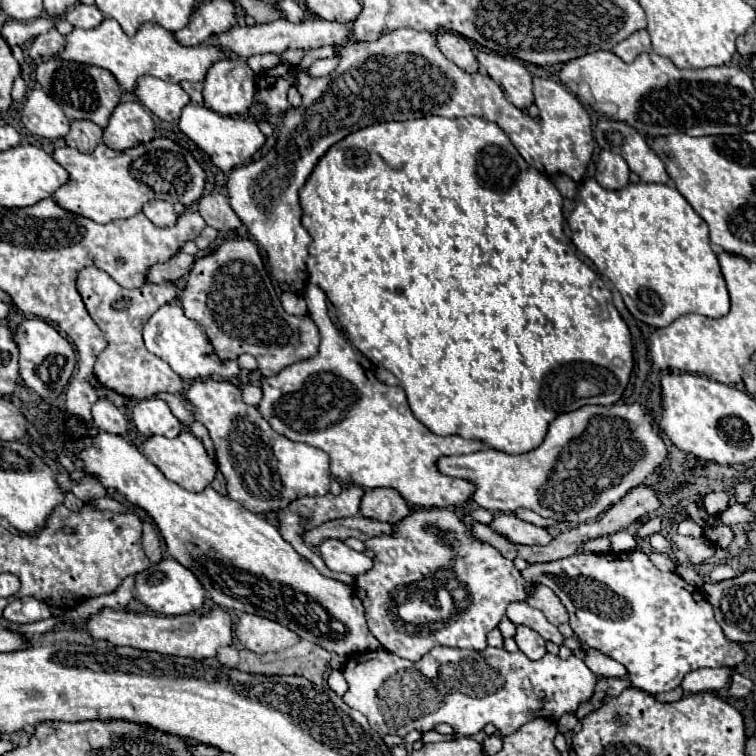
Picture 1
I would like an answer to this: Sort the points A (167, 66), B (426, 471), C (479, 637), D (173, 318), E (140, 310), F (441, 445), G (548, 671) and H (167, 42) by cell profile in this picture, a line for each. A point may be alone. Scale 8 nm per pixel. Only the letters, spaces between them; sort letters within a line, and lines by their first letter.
A H
B F
C
D
E
G

